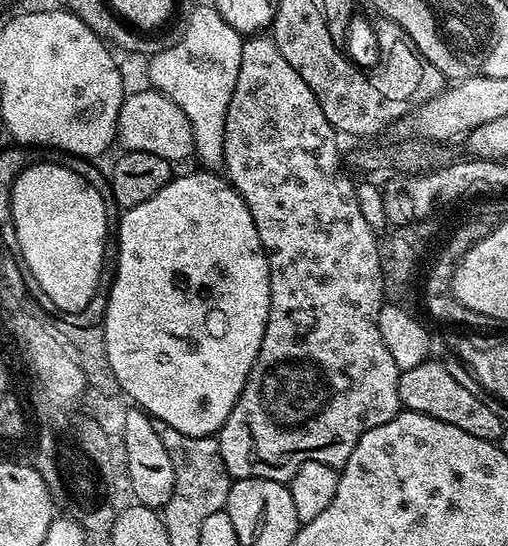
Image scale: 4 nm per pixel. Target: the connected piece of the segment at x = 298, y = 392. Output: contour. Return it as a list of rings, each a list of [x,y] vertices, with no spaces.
[[[255,34],[244,39],[241,50],[241,66],[233,96],[229,101],[228,113],[225,117],[223,165],[226,179],[241,194],[245,206],[249,206],[249,214],[253,214],[253,222],[257,226],[257,234],[261,238],[261,246],[269,253],[269,282],[271,283],[271,305],[269,318],[265,326],[265,334],[261,338],[261,350],[251,367],[249,378],[225,422],[218,430],[219,453],[225,462],[227,472],[235,480],[244,480],[260,476],[266,480],[276,480],[287,484],[296,470],[305,462],[325,462],[325,466],[342,470],[345,462],[349,462],[349,454],[361,442],[361,438],[369,430],[377,426],[385,426],[394,416],[399,415],[399,374],[397,363],[389,354],[388,347],[382,342],[378,330],[378,312],[385,303],[383,294],[383,267],[379,257],[380,241],[377,232],[370,228],[361,214],[355,193],[356,181],[351,181],[346,171],[341,169],[341,149],[337,141],[335,127],[329,118],[325,118],[325,110],[317,102],[313,90],[305,86],[305,78],[285,62],[281,50],[277,50],[272,37],[267,34]]]

